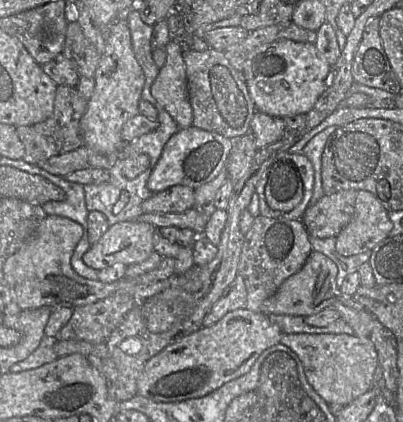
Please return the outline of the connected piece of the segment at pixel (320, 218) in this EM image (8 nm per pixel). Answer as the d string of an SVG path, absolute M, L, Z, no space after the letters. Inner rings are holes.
M360 190L325 194L315 204L309 205L302 222L310 236L320 239L336 237L354 215L357 191Z

